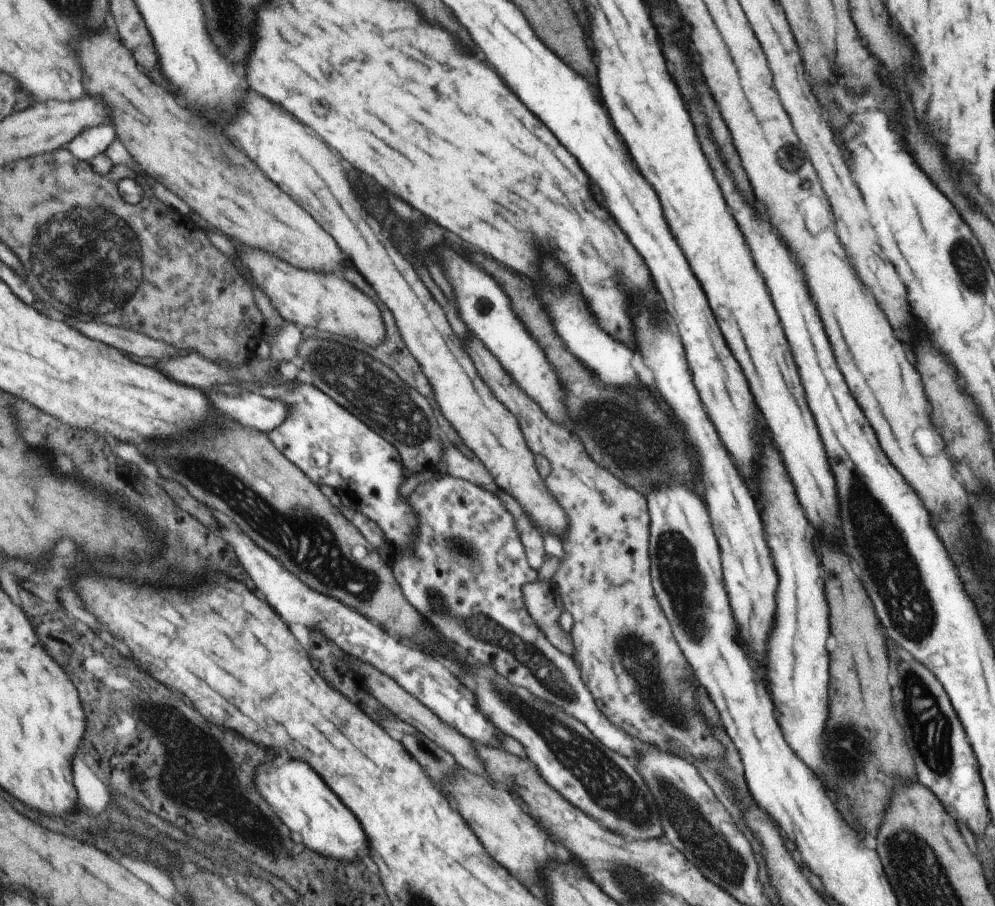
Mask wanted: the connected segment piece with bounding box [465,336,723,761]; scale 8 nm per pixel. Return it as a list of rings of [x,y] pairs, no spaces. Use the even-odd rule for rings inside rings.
[[[471,336],[471,338],[465,340],[465,348],[467,348],[467,352],[473,354],[471,360],[475,360],[475,368],[479,368],[479,376],[483,376],[483,380],[485,380],[485,383],[488,386],[491,384],[491,388],[495,388],[493,394],[499,396],[499,400],[503,400],[503,404],[507,404],[507,408],[511,408],[511,412],[515,412],[515,416],[517,416],[517,419],[519,420],[522,435],[525,437],[525,441],[528,444],[530,451],[534,453],[535,456],[538,456],[539,454],[543,455],[549,461],[550,473],[545,477],[544,483],[547,484],[547,488],[552,492],[556,501],[562,506],[568,518],[568,528],[565,532],[566,536],[561,539],[562,549],[563,552],[565,552],[565,556],[563,562],[559,562],[557,571],[551,578],[552,586],[555,592],[560,596],[564,610],[569,612],[574,620],[570,629],[570,637],[572,638],[572,645],[574,646],[574,654],[572,656],[574,656],[574,661],[578,662],[577,667],[580,676],[594,697],[600,712],[603,713],[603,716],[608,718],[611,724],[619,727],[636,742],[641,742],[641,744],[645,745],[647,743],[655,745],[660,751],[674,753],[680,757],[691,755],[693,758],[701,761],[704,761],[706,756],[713,756],[713,758],[721,756],[721,754],[723,754],[723,746],[721,746],[717,740],[711,738],[709,728],[705,726],[703,718],[701,718],[701,716],[697,714],[697,710],[695,710],[691,682],[687,682],[687,680],[689,680],[689,678],[687,678],[689,666],[687,666],[685,658],[681,656],[681,652],[679,652],[679,648],[677,648],[677,644],[675,644],[675,640],[673,640],[673,634],[671,634],[671,630],[669,630],[667,619],[663,612],[661,612],[661,608],[659,608],[659,603],[657,602],[650,583],[650,560],[648,553],[649,517],[648,508],[646,507],[646,498],[636,490],[627,488],[627,486],[625,486],[623,482],[619,482],[617,478],[613,478],[606,469],[603,470],[603,467],[599,468],[599,465],[591,462],[590,456],[587,456],[587,453],[583,450],[583,446],[579,444],[579,440],[571,436],[571,432],[565,428],[565,425],[552,421],[543,412],[543,408],[539,408],[539,406],[537,406],[537,404],[535,404],[535,402],[533,402],[533,400],[531,400],[531,398],[529,398],[529,396],[527,396],[527,394],[525,394],[525,392],[523,392],[523,390],[521,390],[513,380],[511,380],[511,378],[509,378],[509,374],[501,368],[501,364],[497,362],[497,358],[495,358],[495,356],[493,356],[493,354],[491,354],[491,352],[489,352],[489,350],[487,350],[487,348],[485,348],[485,346],[475,338],[475,336]],[[559,576],[561,576],[563,580],[567,578],[569,584],[555,583],[559,580]]]

